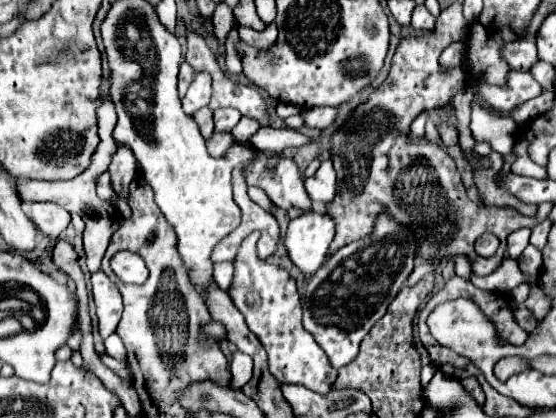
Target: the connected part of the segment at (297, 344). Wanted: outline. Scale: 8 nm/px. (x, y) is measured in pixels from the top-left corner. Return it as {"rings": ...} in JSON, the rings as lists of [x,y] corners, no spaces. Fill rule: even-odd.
{"rings":[[[258,233],[248,235],[238,249],[238,259],[234,259],[234,277],[228,289],[232,303],[244,315],[250,331],[260,339],[268,353],[270,373],[280,383],[300,383],[316,393],[328,393],[338,371],[330,367],[326,353],[318,347],[314,337],[302,327],[302,305],[296,289],[296,281],[280,267],[258,259],[256,253]],[[254,241],[254,253],[252,253]]]}

